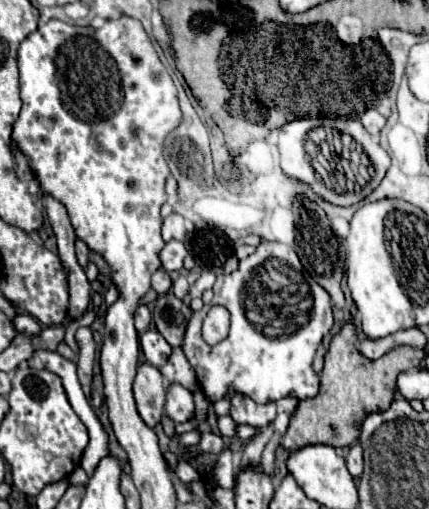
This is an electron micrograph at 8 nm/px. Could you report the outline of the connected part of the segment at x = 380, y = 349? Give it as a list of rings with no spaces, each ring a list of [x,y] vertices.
[[[401,332],[399,336],[393,334],[393,336],[385,336],[385,338],[377,338],[377,340],[367,338],[367,340],[359,342],[359,350],[367,358],[381,358],[387,350],[391,350],[397,344],[403,344],[407,338],[411,338],[409,332]]]

